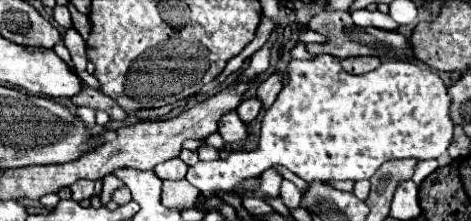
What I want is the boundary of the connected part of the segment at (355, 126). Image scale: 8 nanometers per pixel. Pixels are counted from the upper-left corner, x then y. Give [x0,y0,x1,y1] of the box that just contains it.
[187,54,453,194]

